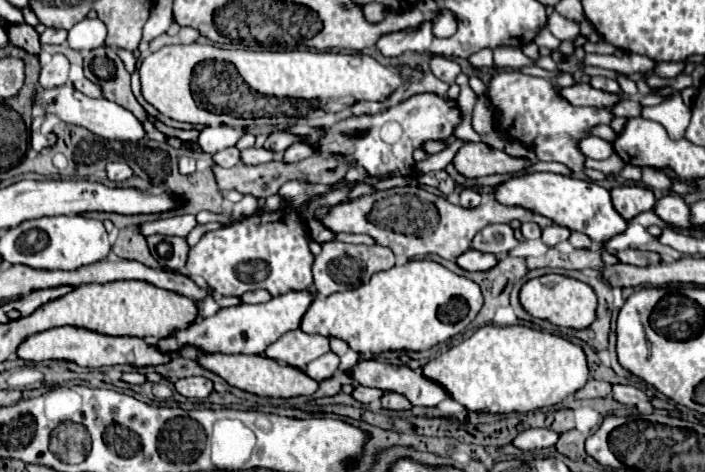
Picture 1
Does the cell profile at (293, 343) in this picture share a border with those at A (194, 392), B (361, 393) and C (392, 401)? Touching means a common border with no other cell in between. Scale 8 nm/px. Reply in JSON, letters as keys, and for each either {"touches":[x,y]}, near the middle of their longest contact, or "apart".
{"A":"apart","B":"apart","C":"apart"}

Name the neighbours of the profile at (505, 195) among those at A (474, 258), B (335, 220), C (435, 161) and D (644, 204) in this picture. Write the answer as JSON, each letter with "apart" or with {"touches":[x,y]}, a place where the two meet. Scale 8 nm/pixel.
{"A":"apart","B":{"touches":[523,208]},"C":"apart","D":{"touches":[615,208]}}

